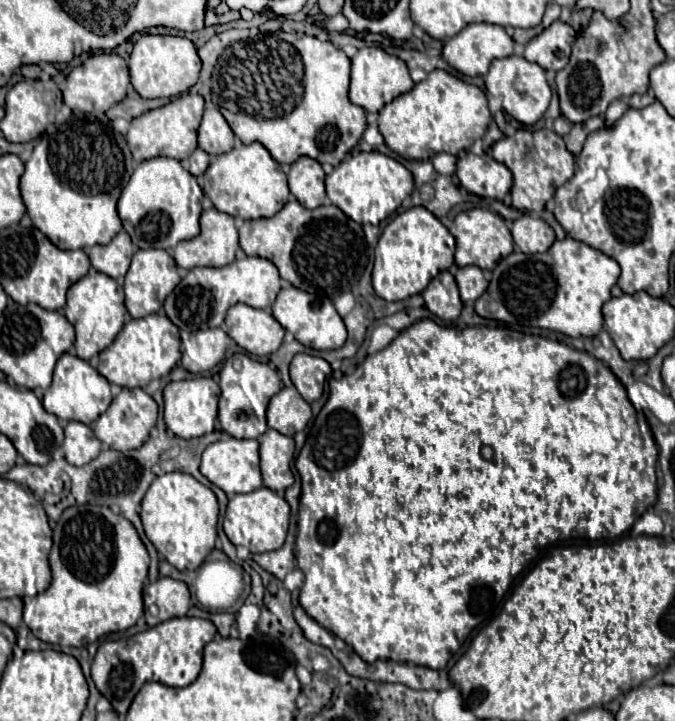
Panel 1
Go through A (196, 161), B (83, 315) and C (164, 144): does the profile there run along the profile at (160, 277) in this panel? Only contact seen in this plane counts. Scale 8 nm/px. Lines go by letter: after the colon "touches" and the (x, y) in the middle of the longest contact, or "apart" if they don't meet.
A: apart
B: touches (124, 301)
C: apart

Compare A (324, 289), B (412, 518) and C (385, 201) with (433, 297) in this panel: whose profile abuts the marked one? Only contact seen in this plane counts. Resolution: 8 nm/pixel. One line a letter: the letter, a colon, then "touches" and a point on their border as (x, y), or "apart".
A: apart
B: touches (445, 323)
C: apart

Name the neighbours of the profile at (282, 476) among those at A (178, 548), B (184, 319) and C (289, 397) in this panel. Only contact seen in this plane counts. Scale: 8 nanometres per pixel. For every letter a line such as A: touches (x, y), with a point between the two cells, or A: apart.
A: apart
B: apart
C: touches (280, 433)

